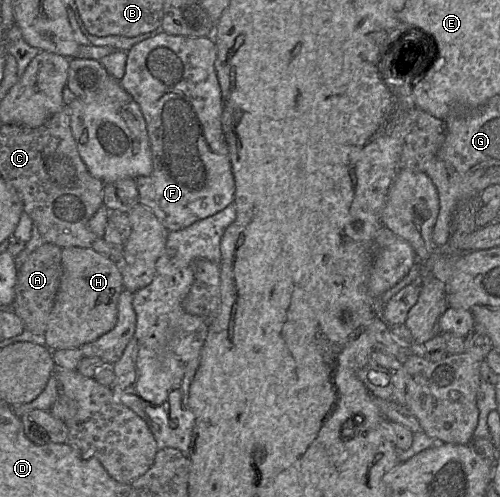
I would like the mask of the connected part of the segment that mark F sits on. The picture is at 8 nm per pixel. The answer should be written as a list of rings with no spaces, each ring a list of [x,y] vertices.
[[[165,32],[142,40],[133,45],[127,52],[125,73],[120,82],[122,87],[140,106],[147,127],[152,158],[151,174],[135,179],[135,184],[139,193],[139,203],[151,210],[168,231],[180,230],[188,227],[199,220],[220,212],[234,202],[235,184],[228,147],[221,126],[222,99],[215,70],[215,60],[216,45],[212,37],[186,37],[171,35]]]

